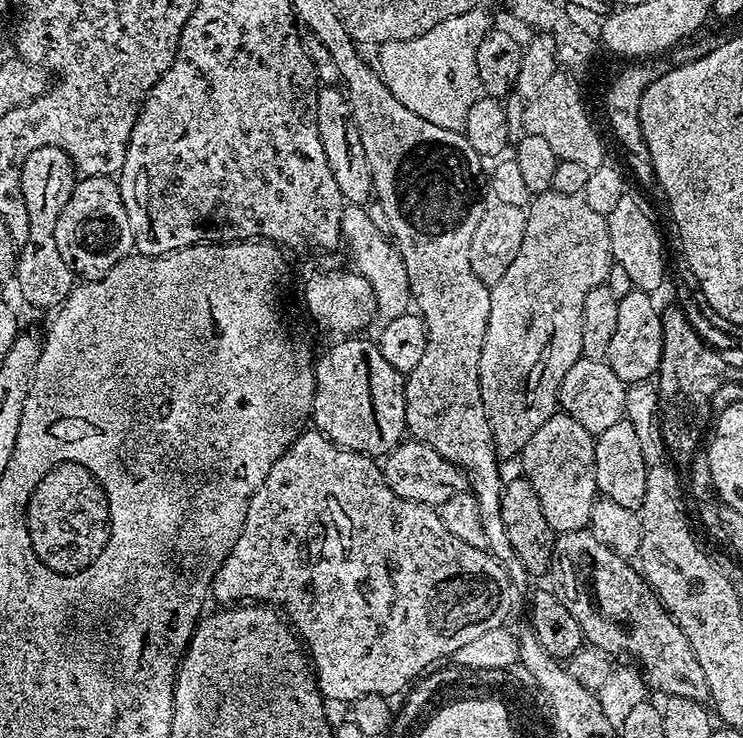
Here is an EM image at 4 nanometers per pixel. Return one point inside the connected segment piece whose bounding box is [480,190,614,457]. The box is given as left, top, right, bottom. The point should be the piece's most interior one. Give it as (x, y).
(534, 335)

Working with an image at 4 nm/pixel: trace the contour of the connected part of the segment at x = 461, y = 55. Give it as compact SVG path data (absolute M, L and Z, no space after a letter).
M483 7L475 8L461 16L438 22L434 30L426 30L426 34L418 34L418 38L379 45L380 76L384 79L390 94L394 94L394 98L398 98L398 102L402 102L406 110L414 110L418 118L426 118L426 122L434 122L434 126L463 129L466 114L470 114L470 106L474 106L474 102L482 95L478 70L478 46L494 24L484 11Z

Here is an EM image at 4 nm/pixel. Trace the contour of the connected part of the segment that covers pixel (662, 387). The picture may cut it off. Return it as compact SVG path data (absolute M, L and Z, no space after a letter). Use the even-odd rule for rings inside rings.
M672 302L668 309L665 307L661 311L660 321L662 322L662 362L658 373L658 391L660 394L660 425L664 428L662 430L664 450L667 459L677 469L688 470L691 469L697 452L701 451L706 440L706 433L714 420L712 399L718 388L726 381L724 360L720 357L723 355L717 349L713 348L711 344L707 344L696 333L694 326L684 315L679 303Z

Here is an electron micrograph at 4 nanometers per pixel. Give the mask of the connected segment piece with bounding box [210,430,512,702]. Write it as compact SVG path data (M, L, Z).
M305 430L292 442L286 454L282 454L282 458L278 458L278 462L270 466L270 474L266 474L262 486L254 490L250 506L246 510L246 522L242 526L242 532L238 534L238 542L234 542L234 550L230 550L226 562L222 562L212 583L210 596L220 606L236 606L241 602L267 602L272 606L284 604L283 611L290 617L311 659L312 670L316 673L316 681L324 699L342 698L353 702L364 695L395 698L401 691L400 696L413 681L423 677L433 666L439 665L439 660L447 661L454 650L466 646L466 642L486 634L486 630L505 627L507 620L504 619L512 604L512 592L508 587L510 581L501 561L485 549L466 546L459 538L454 538L454 534L450 534L450 530L442 526L442 518L433 505L398 498L398 494L394 494L390 486L386 486L384 469L373 457L339 448L322 433Z

